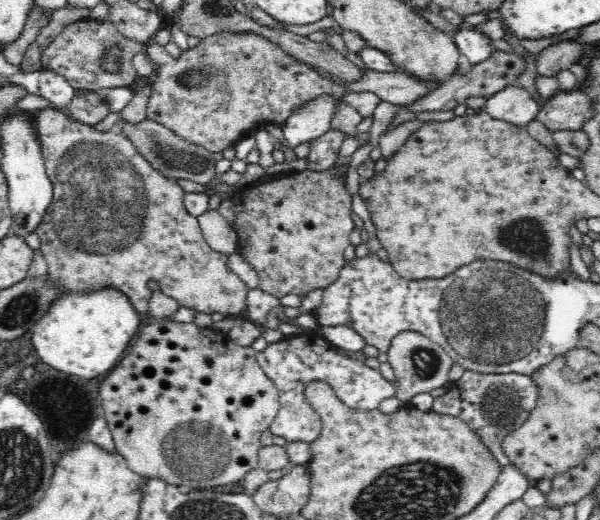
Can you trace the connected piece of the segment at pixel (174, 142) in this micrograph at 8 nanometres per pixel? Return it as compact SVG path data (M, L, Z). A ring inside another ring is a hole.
M145 119L139 124L130 124L120 121L116 124L115 130L122 132L130 141L134 143L138 152L142 154L148 162L158 172L167 177L186 178L199 182L200 184L210 184L216 176L216 160L214 153L203 146L196 146L189 140L176 135L172 130L160 125L152 120Z

